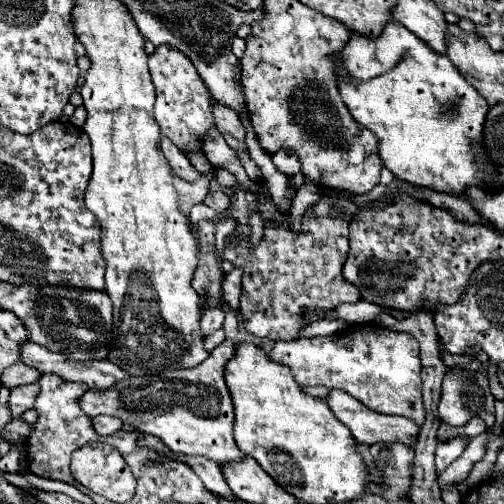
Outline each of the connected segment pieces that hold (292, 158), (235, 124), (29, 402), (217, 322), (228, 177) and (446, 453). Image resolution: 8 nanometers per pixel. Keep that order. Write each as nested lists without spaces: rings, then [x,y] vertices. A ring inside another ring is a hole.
[[[278,150],[276,154],[272,154],[272,162],[286,176],[294,176],[300,172],[300,158],[294,150]]]
[[[212,98],[212,114],[214,114],[214,120],[216,120],[216,128],[222,132],[226,144],[238,152],[238,154],[246,154],[246,144],[244,144],[244,128],[242,128],[242,122],[238,120],[238,114],[220,104],[216,98]]]
[[[34,382],[34,384],[26,384],[26,386],[18,386],[10,392],[10,410],[12,410],[12,418],[20,418],[26,410],[34,408],[34,400],[40,392],[40,384]]]
[[[210,306],[204,310],[204,316],[202,316],[202,332],[204,334],[210,334],[218,328],[222,328],[222,322],[224,322],[224,310],[218,308],[218,306]]]
[[[218,168],[218,172],[216,172],[216,182],[218,182],[222,188],[232,188],[232,186],[236,186],[236,176],[230,174],[230,172],[224,170],[224,168]]]
[[[456,436],[448,442],[438,444],[438,448],[436,448],[436,470],[438,470],[438,474],[444,472],[464,452],[466,444],[468,444],[466,436]]]

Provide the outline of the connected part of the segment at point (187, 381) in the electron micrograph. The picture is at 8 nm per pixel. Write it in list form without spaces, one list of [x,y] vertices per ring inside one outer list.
[[[226,312],[224,322],[226,342],[216,346],[208,360],[194,368],[164,372],[162,376],[126,378],[112,388],[90,388],[80,400],[80,408],[88,416],[108,414],[120,418],[124,424],[160,438],[172,452],[190,456],[206,456],[218,464],[242,460],[244,452],[234,444],[234,406],[224,382],[224,364],[230,360],[238,336],[238,314]]]

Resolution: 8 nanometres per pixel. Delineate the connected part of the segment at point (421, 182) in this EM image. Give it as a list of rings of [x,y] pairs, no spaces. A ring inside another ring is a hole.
[[[390,22],[378,38],[352,32],[348,46],[342,54],[334,56],[334,62],[338,66],[344,104],[358,124],[376,134],[382,162],[398,180],[452,196],[464,196],[470,186],[490,188],[496,184],[498,172],[494,164],[486,164],[488,156],[482,150],[484,120],[490,106],[450,64],[448,56],[438,56],[402,24]]]

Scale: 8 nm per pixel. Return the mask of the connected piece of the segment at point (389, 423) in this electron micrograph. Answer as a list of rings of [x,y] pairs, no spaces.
[[[330,390],[330,396],[326,398],[326,404],[330,406],[330,410],[334,412],[334,416],[346,424],[354,436],[356,442],[360,444],[392,444],[392,442],[400,442],[406,446],[414,446],[420,434],[420,426],[414,424],[408,418],[402,416],[386,416],[386,414],[378,414],[378,412],[370,412],[364,404],[358,404],[352,396],[346,396],[346,392],[342,390]]]

